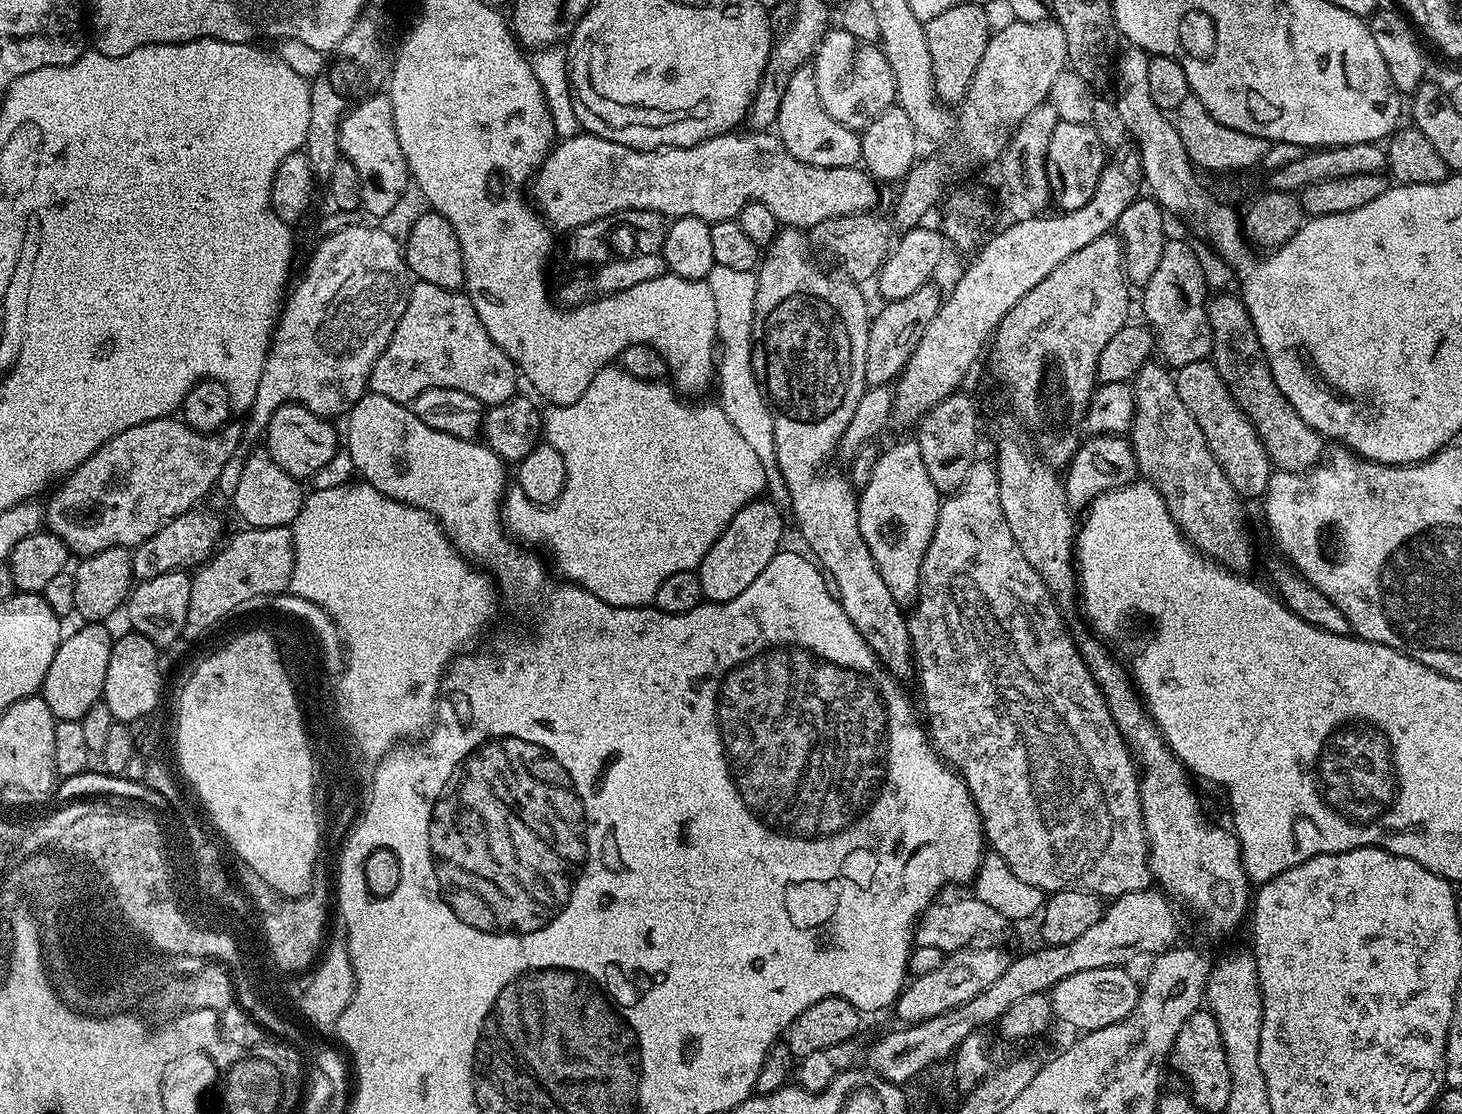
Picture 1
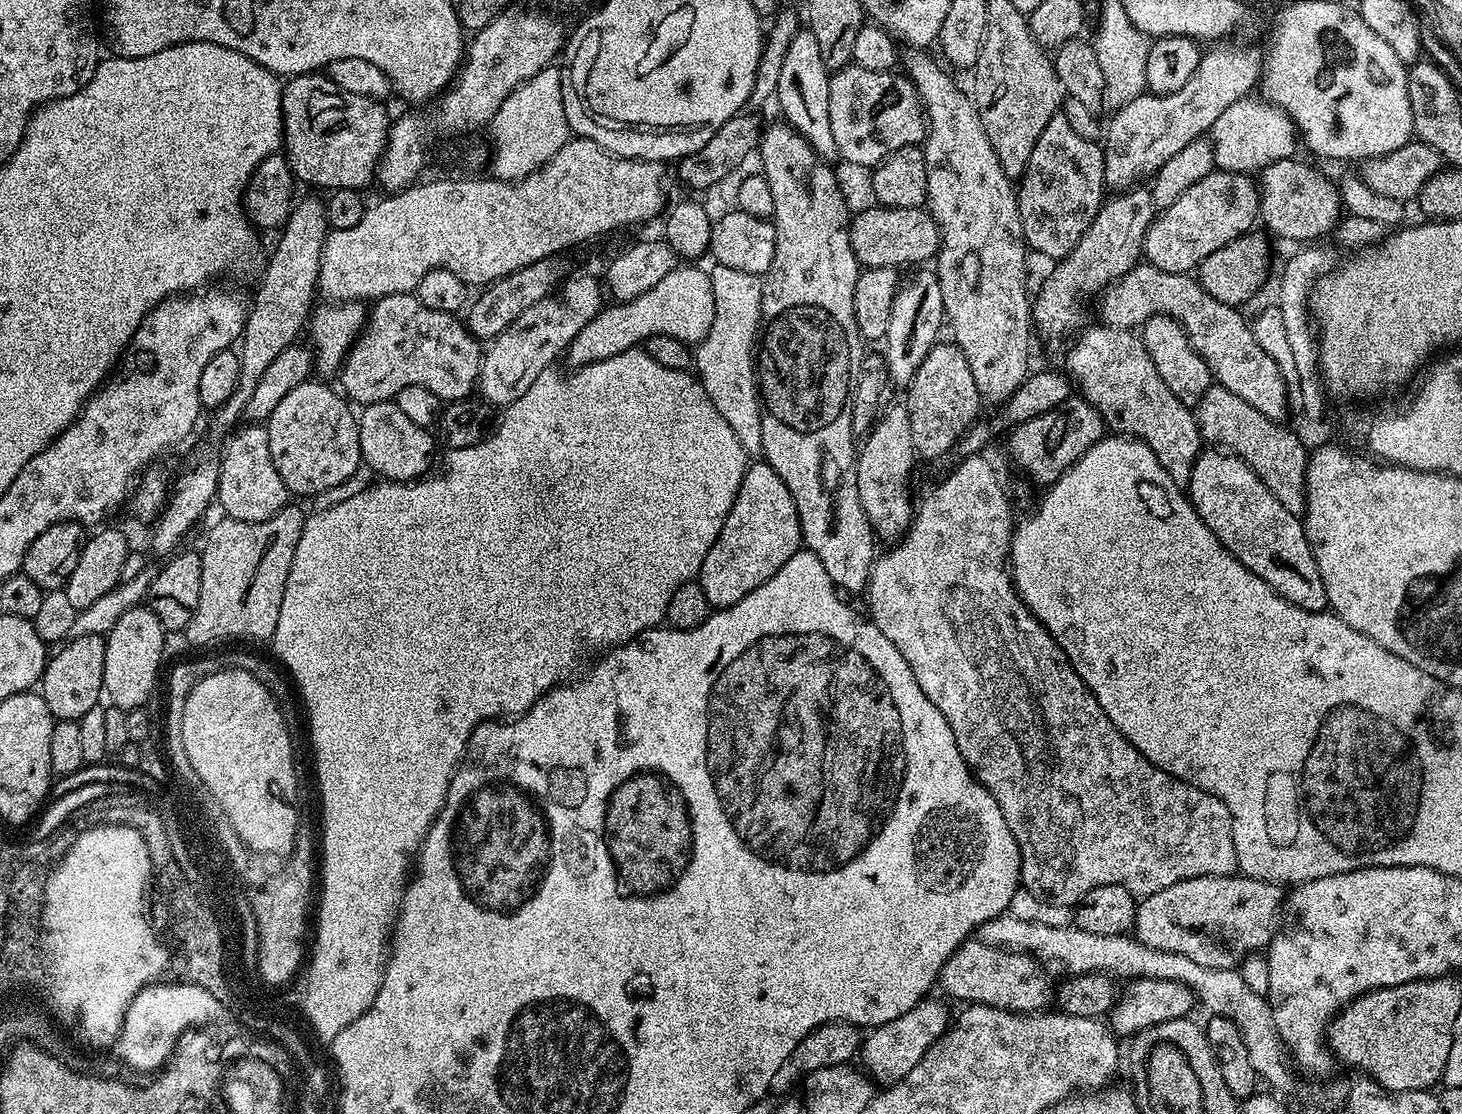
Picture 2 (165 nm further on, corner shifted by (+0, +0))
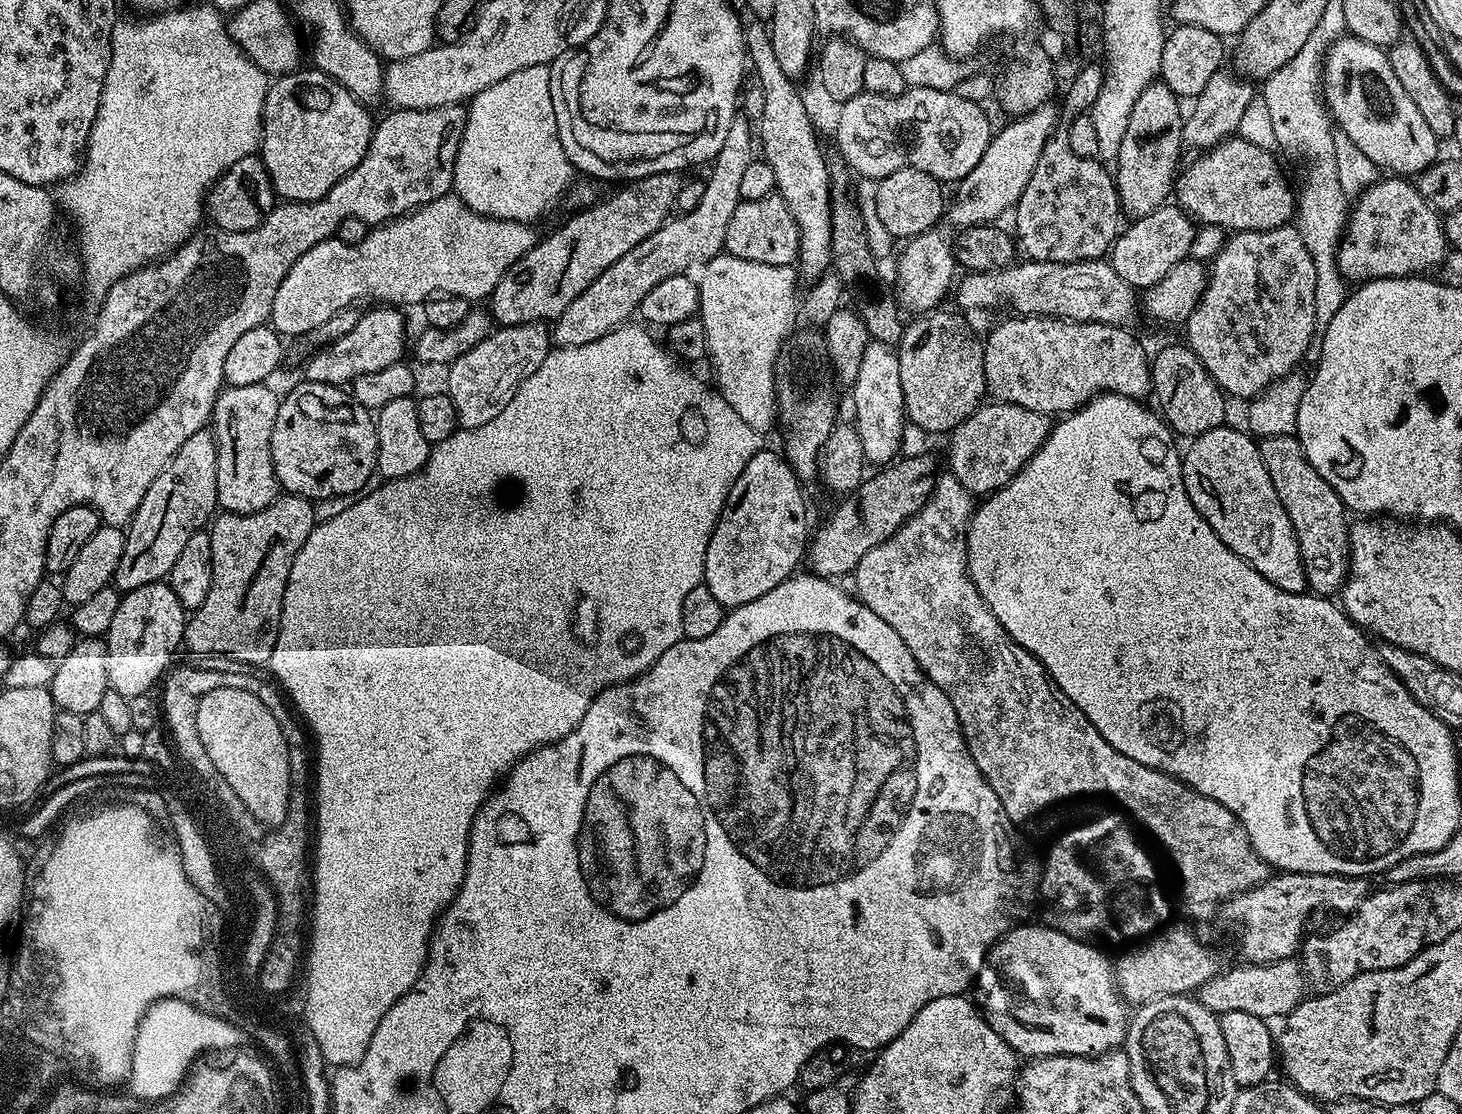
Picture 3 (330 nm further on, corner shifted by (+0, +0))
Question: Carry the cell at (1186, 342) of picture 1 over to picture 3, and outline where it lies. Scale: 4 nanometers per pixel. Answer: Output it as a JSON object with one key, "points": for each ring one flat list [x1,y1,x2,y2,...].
{"points":[[1187,343,1168,344,1160,348,1150,360,1152,369,1152,392,1160,403,1159,415,1177,437,1195,438,1221,427,1224,420,1226,393,1216,385,1216,379,1188,347]]}

